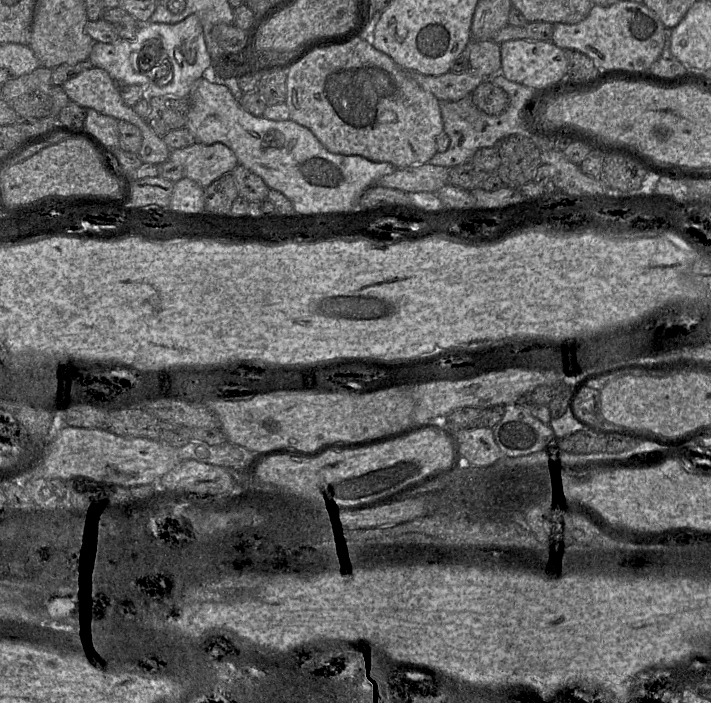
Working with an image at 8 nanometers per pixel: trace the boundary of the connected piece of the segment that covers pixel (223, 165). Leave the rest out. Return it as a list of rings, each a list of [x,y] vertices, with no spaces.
[[[194,142],[185,148],[172,149],[169,160],[181,166],[184,176],[195,181],[202,188],[207,188],[223,175],[230,173],[239,164],[235,153],[222,143],[206,145]]]

